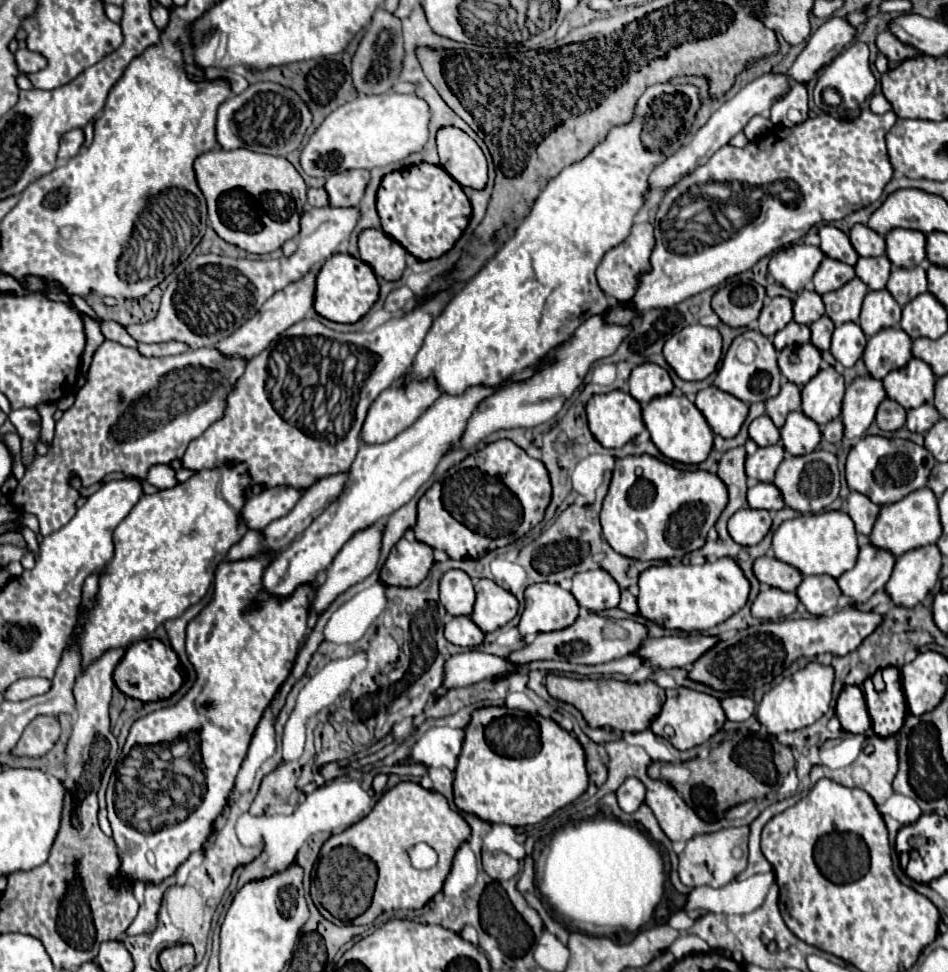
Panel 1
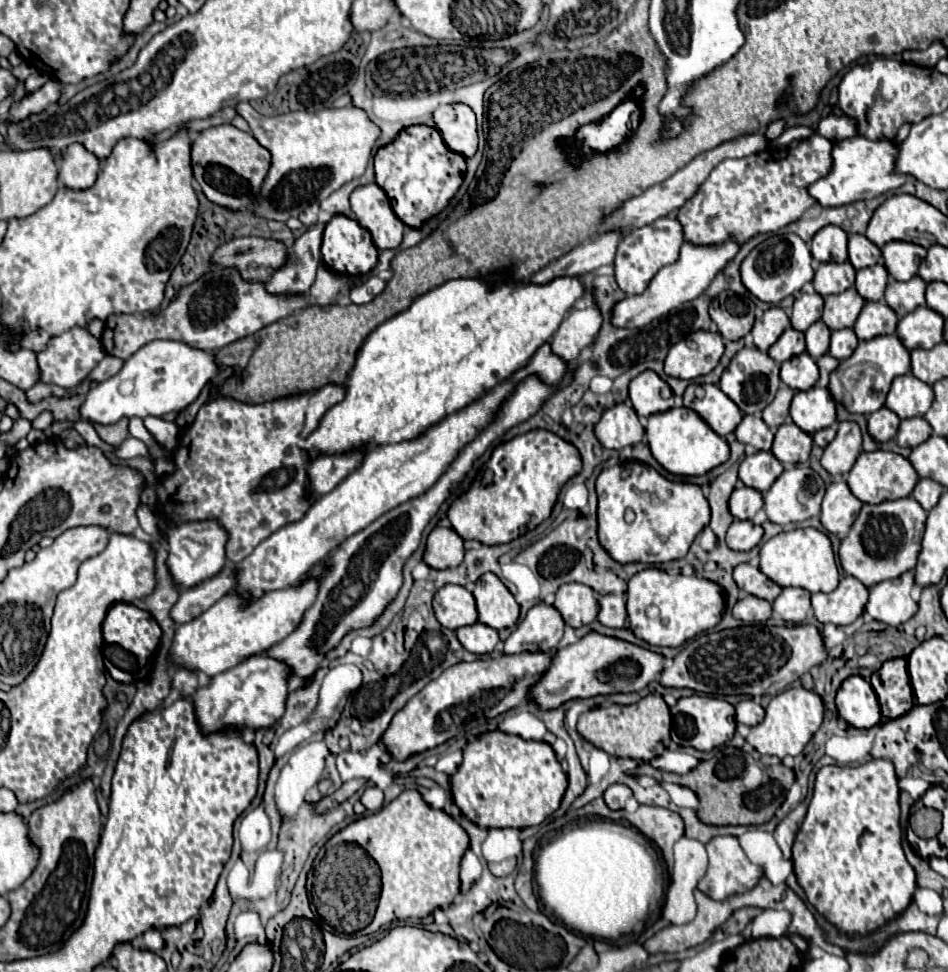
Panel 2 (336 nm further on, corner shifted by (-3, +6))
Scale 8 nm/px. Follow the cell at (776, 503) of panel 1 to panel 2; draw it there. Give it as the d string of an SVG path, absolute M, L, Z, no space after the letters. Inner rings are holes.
M743 486L731 494L729 510L739 520L751 520L761 508L763 508L763 496L759 490Z

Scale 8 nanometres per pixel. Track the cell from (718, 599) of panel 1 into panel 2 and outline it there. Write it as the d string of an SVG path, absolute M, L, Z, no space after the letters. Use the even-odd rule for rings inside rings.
M645 568L629 580L627 616L633 634L653 646L681 646L685 640L719 624L725 610L725 590L699 576L671 576L659 568Z

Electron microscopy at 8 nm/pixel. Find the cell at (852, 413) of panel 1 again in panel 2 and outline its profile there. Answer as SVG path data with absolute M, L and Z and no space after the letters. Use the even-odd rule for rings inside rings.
M845 420L839 422L839 434L825 448L821 456L821 466L833 476L841 476L851 470L859 454L861 454L861 430L857 422Z

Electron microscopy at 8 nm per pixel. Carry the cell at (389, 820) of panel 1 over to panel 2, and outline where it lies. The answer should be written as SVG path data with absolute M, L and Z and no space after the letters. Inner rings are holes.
M405 790L393 802L383 806L379 814L375 812L351 822L329 840L329 844L333 842L355 842L363 846L381 868L383 890L379 896L379 906L377 906L373 922L365 930L361 930L363 934L371 934L379 930L379 926L389 924L393 920L425 918L435 908L443 908L451 904L455 894L459 892L459 860L463 852L469 848L469 836L465 834L461 824L455 818L451 818L447 812L431 808L417 790Z

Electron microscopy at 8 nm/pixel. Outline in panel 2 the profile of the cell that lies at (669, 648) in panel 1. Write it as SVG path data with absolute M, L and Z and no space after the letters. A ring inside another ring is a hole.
M589 632L577 644L557 650L549 672L531 692L541 710L551 710L573 698L593 698L597 694L615 692L637 692L645 688L649 682L657 680L663 666L665 658L657 652L651 652L647 648L613 636Z

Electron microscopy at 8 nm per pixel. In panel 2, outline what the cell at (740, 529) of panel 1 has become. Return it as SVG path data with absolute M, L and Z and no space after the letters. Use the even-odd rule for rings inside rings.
M735 518L727 530L727 544L733 550L751 550L763 538L763 528L753 524L751 520Z

